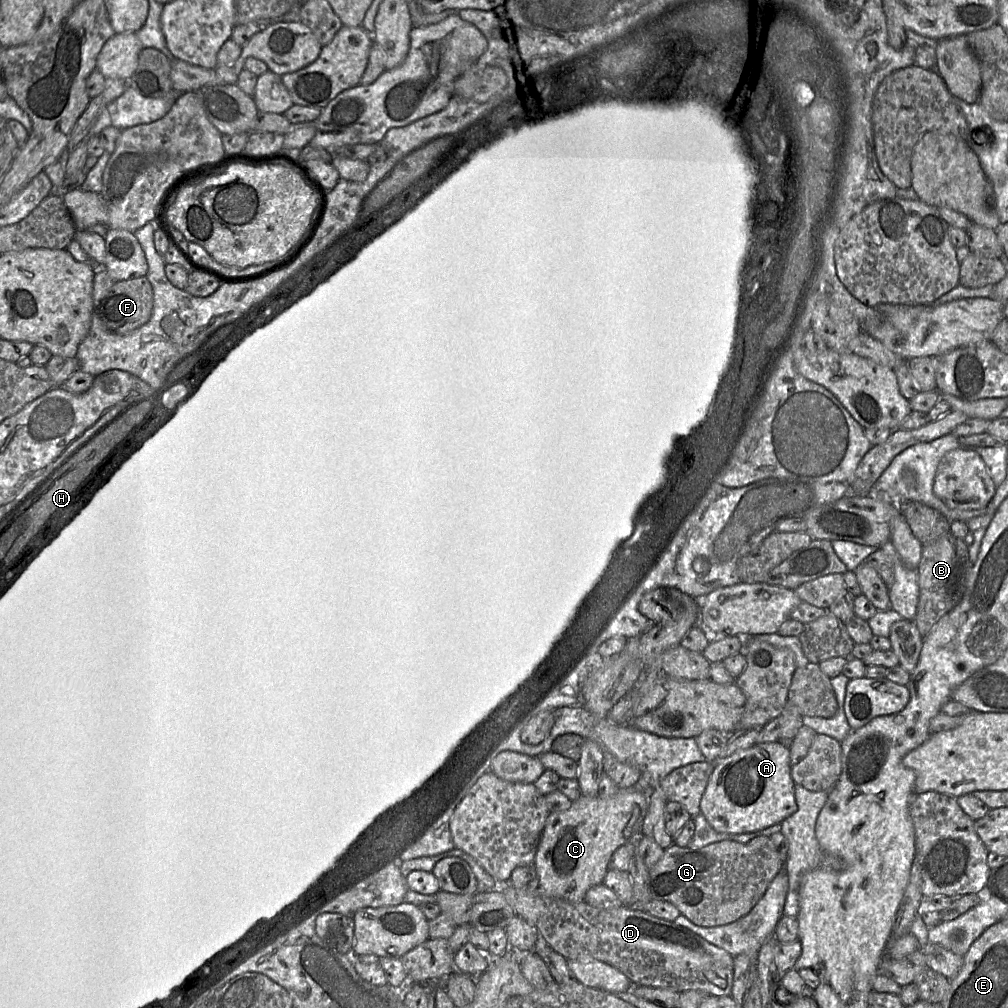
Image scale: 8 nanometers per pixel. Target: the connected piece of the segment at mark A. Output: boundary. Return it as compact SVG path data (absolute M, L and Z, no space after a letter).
M787 743L756 744L720 757L714 764L700 802L701 814L719 833L742 834L763 830L793 815L798 806Z

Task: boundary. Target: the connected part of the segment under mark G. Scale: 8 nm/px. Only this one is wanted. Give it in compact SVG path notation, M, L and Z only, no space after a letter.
M768 836L746 843L723 840L700 849L675 844L649 869L651 900L673 904L691 922L702 927L732 923L747 915L766 893L784 864Z

